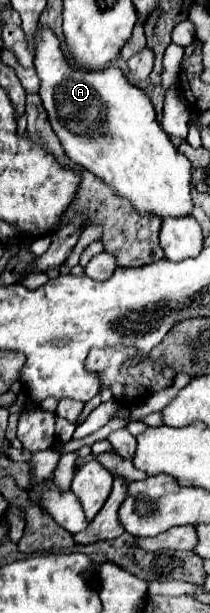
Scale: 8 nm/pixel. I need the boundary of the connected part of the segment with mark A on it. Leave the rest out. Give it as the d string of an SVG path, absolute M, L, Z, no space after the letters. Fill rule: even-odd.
M37 26L35 30L35 52L33 66L39 76L39 96L49 116L51 128L57 134L65 154L75 164L93 172L107 186L125 196L135 210L155 214L155 216L189 216L193 210L191 200L191 164L189 160L177 152L171 144L169 136L163 132L161 124L155 118L155 110L147 94L133 86L119 68L111 66L101 72L87 72L67 62L61 52L59 38L51 28Z

